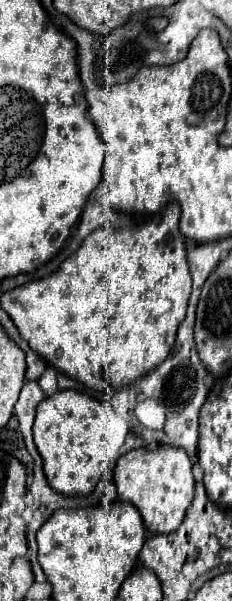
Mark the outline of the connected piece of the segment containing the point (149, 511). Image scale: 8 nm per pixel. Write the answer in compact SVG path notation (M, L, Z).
M160 445L156 449L134 449L122 455L114 469L118 499L136 505L150 533L172 533L184 521L194 497L192 461L180 447Z

